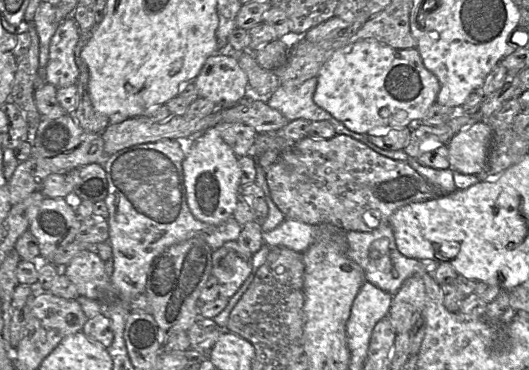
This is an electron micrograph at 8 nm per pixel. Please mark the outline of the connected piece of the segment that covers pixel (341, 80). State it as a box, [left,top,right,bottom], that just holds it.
[314,39,440,134]

